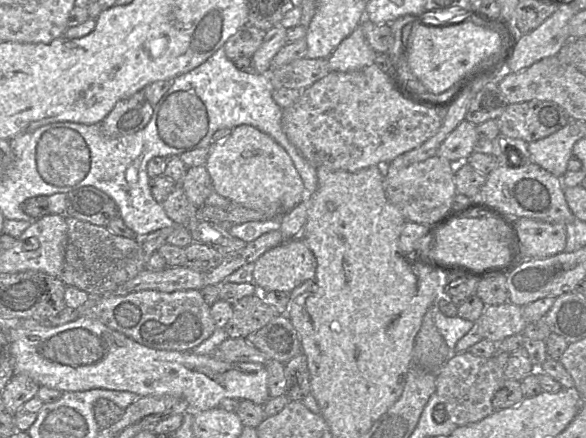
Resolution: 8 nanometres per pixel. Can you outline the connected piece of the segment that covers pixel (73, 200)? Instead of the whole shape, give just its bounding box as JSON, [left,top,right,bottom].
[65,186,119,227]

